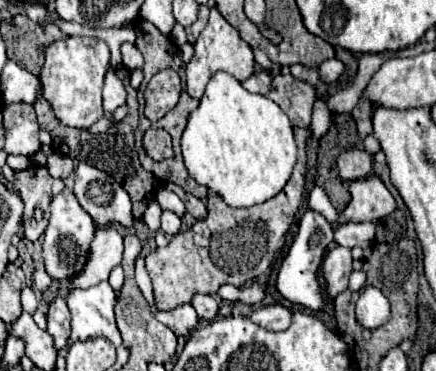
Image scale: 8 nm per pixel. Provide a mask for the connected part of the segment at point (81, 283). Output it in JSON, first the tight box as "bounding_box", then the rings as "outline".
{"bounding_box":[70,226,124,288],"outline":[[[114,226],[98,228],[94,242],[90,246],[90,256],[86,268],[70,280],[72,288],[90,288],[102,280],[108,280],[114,266],[122,262],[124,240]]]}

